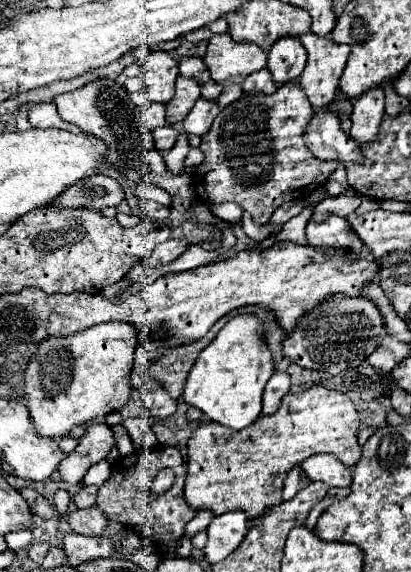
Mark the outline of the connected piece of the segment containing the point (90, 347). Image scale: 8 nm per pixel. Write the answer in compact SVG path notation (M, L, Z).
M99 323L69 337L45 339L39 345L37 359L33 357L29 361L23 383L23 405L29 409L29 417L35 425L37 435L47 439L61 439L69 435L69 431L75 425L85 425L95 417L105 417L113 411L119 411L131 397L129 375L137 347L139 347L139 337L129 323Z

